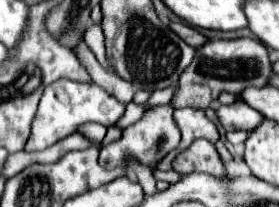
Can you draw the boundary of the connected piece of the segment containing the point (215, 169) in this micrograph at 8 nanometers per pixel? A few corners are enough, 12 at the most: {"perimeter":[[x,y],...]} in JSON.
{"perimeter":[[196,140],[176,156],[174,170],[226,176],[224,162],[208,140]]}

